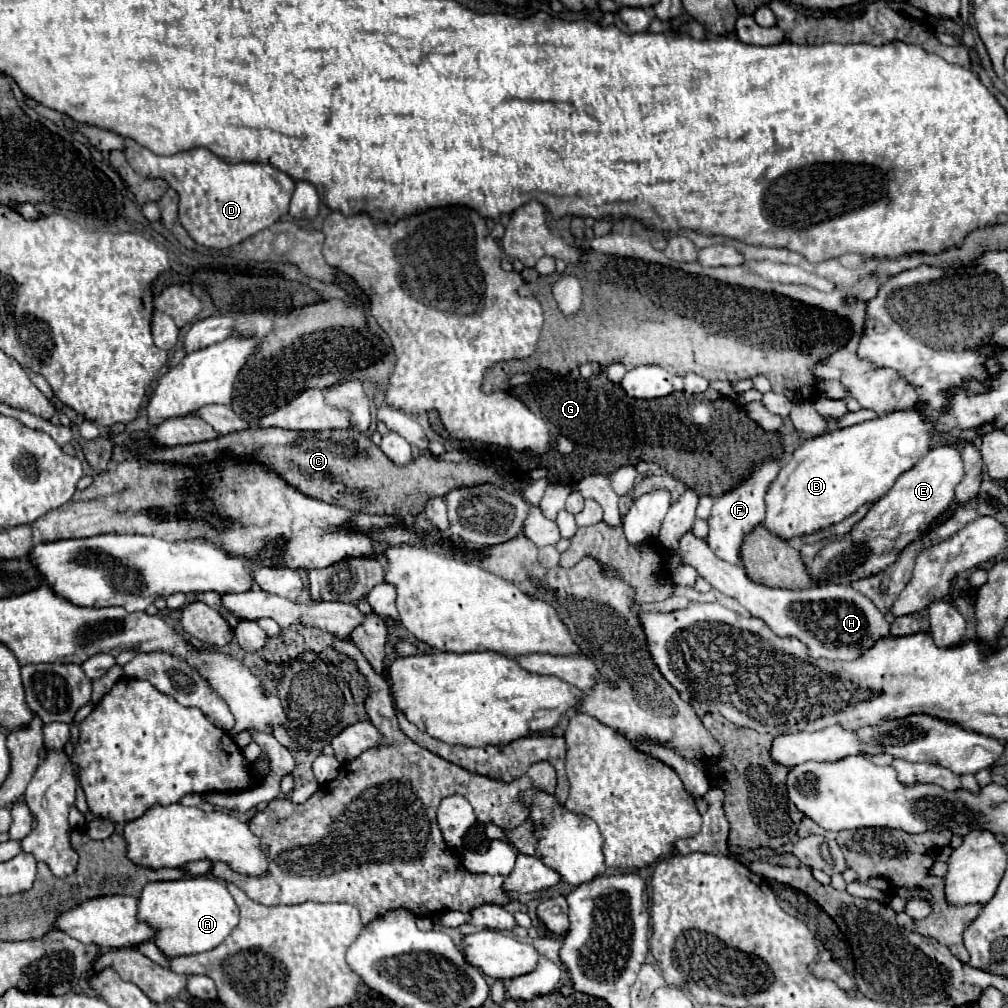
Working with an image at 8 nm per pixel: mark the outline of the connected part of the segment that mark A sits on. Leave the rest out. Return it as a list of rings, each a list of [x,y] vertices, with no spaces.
[[[212,876],[182,878],[176,882],[152,882],[138,900],[138,920],[154,930],[152,942],[166,958],[200,954],[216,948],[238,926],[238,906],[226,884]]]

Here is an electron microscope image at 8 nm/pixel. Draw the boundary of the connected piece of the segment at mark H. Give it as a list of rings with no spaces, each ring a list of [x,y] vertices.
[[[686,532],[680,538],[680,558],[684,564],[696,568],[696,572],[706,582],[710,582],[712,588],[736,598],[754,618],[762,618],[776,636],[798,638],[812,658],[854,660],[858,652],[868,652],[880,638],[886,638],[890,634],[890,626],[884,620],[884,614],[876,610],[872,602],[864,602],[864,596],[850,594],[856,592],[852,586],[832,584],[808,590],[782,590],[754,584],[746,578],[740,566],[732,566],[716,558],[708,542],[694,536],[692,532]]]

